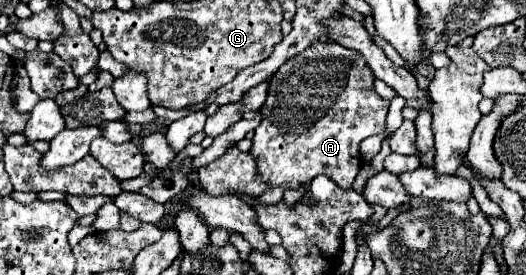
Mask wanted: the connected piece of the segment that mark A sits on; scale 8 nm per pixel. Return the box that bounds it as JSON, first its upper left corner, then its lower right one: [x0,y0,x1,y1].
[252,44,388,188]

